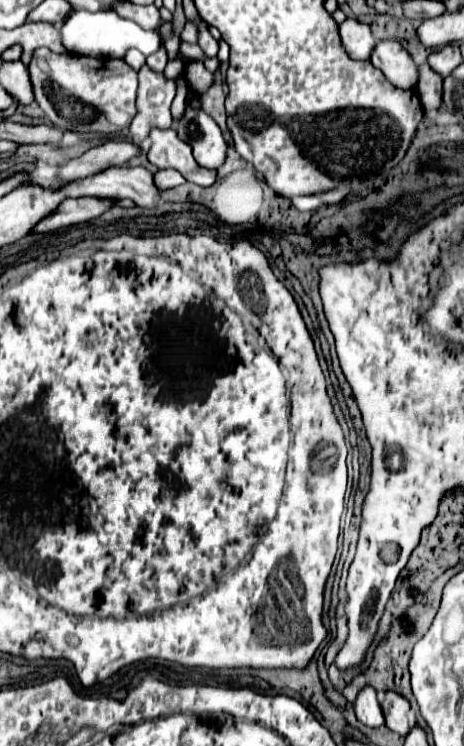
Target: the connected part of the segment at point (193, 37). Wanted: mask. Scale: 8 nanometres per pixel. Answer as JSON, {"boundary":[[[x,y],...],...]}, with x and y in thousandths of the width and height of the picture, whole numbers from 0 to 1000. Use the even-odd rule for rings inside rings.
{"boundary":[[[405,27],[401,35],[397,35],[397,40],[392,40],[392,46],[388,46],[388,51],[397,56],[405,56],[405,59],[427,59],[427,43],[431,43],[431,35],[422,29]]]}

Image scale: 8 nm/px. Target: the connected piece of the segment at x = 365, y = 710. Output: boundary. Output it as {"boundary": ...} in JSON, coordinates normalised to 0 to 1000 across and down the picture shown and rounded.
{"boundary":[[[789,920],[772,936],[767,936],[767,944],[763,944],[763,952],[767,952],[767,962],[784,971],[784,973],[797,973],[797,976],[819,976],[828,973],[828,957],[823,957],[823,949],[810,938],[810,925]]]}

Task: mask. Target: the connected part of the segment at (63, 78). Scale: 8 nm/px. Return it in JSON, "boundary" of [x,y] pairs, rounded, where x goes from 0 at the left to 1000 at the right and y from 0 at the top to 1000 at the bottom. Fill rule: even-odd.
{"boundary":[[[99,64],[73,70],[73,78],[60,88],[65,105],[73,110],[78,139],[95,147],[95,153],[112,161],[116,169],[134,174],[168,174],[168,177],[220,177],[246,180],[280,169],[284,158],[297,153],[293,147],[293,121],[297,121],[297,99],[267,80],[228,80],[228,78],[185,78],[185,75],[134,75],[116,72]],[[125,126],[138,131],[159,131],[185,142],[207,147],[207,155],[190,166],[155,166],[147,158],[125,150]]]}

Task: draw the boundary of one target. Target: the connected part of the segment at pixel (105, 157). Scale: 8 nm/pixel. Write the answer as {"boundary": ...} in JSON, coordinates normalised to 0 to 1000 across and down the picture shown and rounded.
{"boundary":[[[237,188],[211,198],[190,201],[185,206],[155,212],[147,220],[129,223],[121,231],[121,239],[129,244],[159,244],[185,236],[203,236],[220,228],[233,228],[237,223],[263,223],[272,220],[284,209],[293,209],[302,198],[284,190],[254,190]]]}

